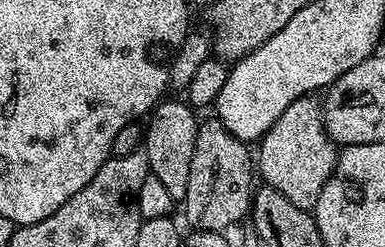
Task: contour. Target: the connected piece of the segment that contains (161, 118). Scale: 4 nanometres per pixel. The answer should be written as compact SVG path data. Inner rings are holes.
M163 99L150 110L144 125L144 148L150 164L150 176L160 179L176 203L182 202L188 191L188 171L192 167L192 150L196 148L196 131L200 124L197 115L185 100Z

